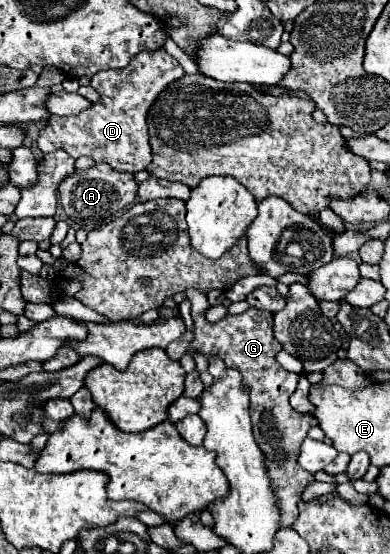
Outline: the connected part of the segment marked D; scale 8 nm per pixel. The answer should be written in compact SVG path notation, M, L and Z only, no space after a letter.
M164 49L138 53L126 69L96 73L90 85L98 91L100 99L78 115L50 117L48 125L40 131L38 149L42 153L64 149L74 159L86 155L92 157L96 163L108 163L110 167L126 173L138 173L146 169L152 159L146 113L154 103L154 97L158 97L158 93L170 81L176 81L182 75L184 69L180 67L180 63Z

